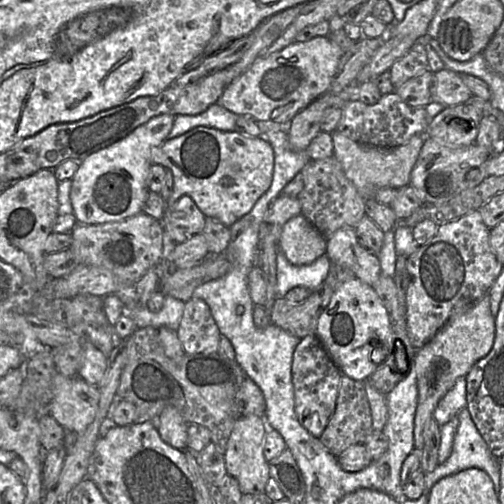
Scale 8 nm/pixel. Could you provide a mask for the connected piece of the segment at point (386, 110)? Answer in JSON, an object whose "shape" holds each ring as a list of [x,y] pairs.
{"shape":[[[391,93],[382,95],[373,105],[358,99],[346,103],[336,130],[362,145],[393,148],[407,143],[414,135],[425,135],[430,121],[424,107],[411,107],[396,93]]]}

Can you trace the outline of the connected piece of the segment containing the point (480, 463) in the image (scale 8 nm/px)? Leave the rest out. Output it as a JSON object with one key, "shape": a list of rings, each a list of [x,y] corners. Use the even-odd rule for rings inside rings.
{"shape":[[[467,408],[462,409],[457,418],[459,424],[451,454],[444,463],[438,464],[433,471],[425,473],[425,493],[444,477],[469,468],[477,468],[487,473],[498,497],[500,489],[498,459],[490,452]]]}

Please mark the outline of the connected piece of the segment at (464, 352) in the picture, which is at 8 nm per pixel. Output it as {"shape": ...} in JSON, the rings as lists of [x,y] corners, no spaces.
{"shape":[[[485,294],[469,308],[456,308],[446,324],[415,356],[418,386],[418,403],[414,419],[414,449],[422,451],[424,427],[433,417],[433,412],[442,397],[454,386],[458,378],[464,377],[472,366],[485,357],[495,338],[495,316],[491,313],[490,295]]]}

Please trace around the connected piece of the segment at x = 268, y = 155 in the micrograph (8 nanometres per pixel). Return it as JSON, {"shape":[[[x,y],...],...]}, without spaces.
{"shape":[[[198,126],[178,137],[166,139],[163,144],[153,149],[151,163],[165,167],[173,174],[173,192],[167,200],[167,207],[172,207],[181,196],[187,195],[206,217],[230,227],[249,213],[257,200],[269,189],[273,177],[274,152],[263,136],[251,137],[238,131]]]}

